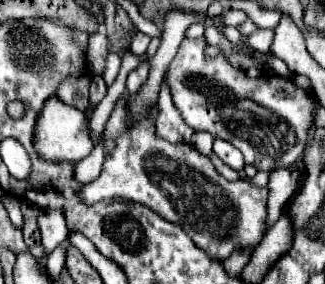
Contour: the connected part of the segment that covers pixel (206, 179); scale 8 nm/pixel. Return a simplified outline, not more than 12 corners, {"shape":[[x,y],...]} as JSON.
{"shape":[[125,95],[117,147],[81,187],[177,223],[225,261],[263,239],[267,189],[227,181],[187,143],[131,125]]}

